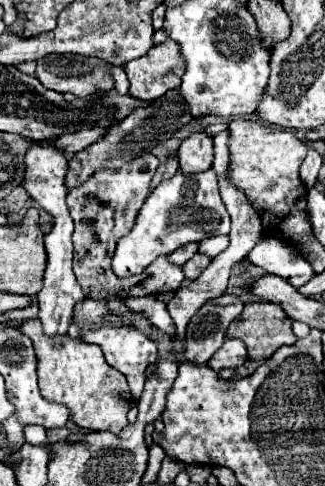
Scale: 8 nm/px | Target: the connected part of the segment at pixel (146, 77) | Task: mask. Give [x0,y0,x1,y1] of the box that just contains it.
[124,39,184,101]

